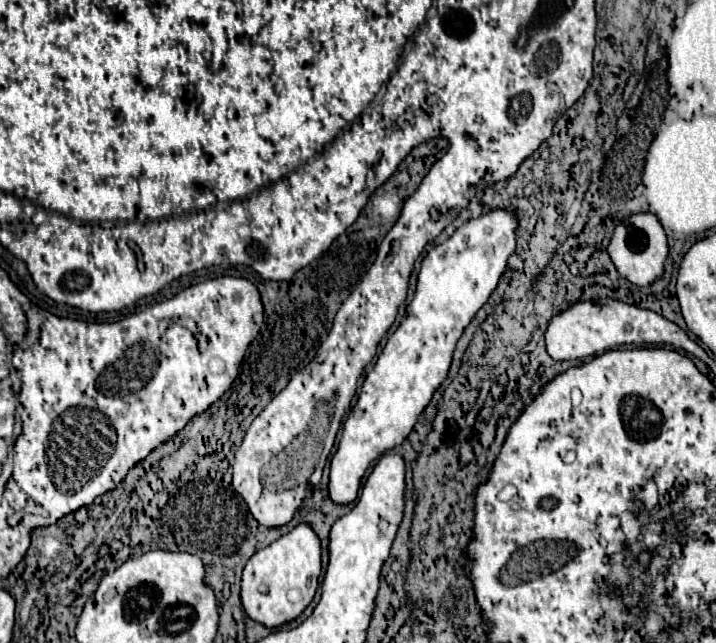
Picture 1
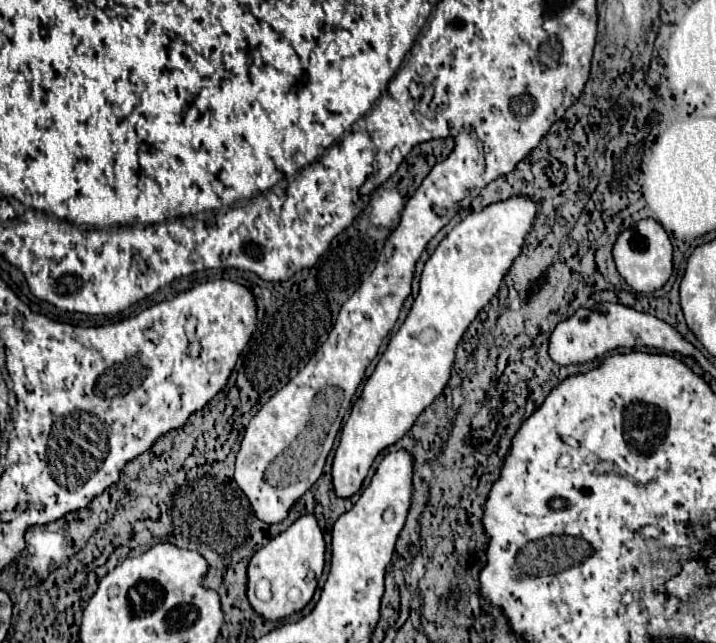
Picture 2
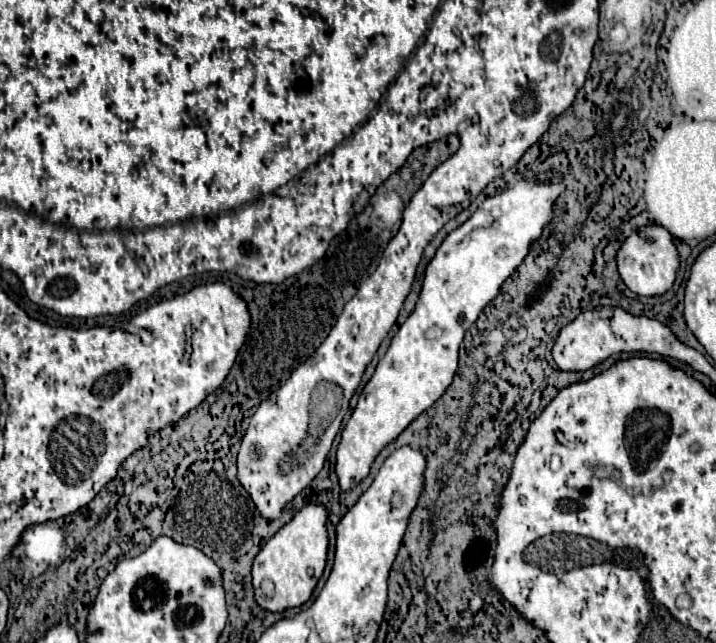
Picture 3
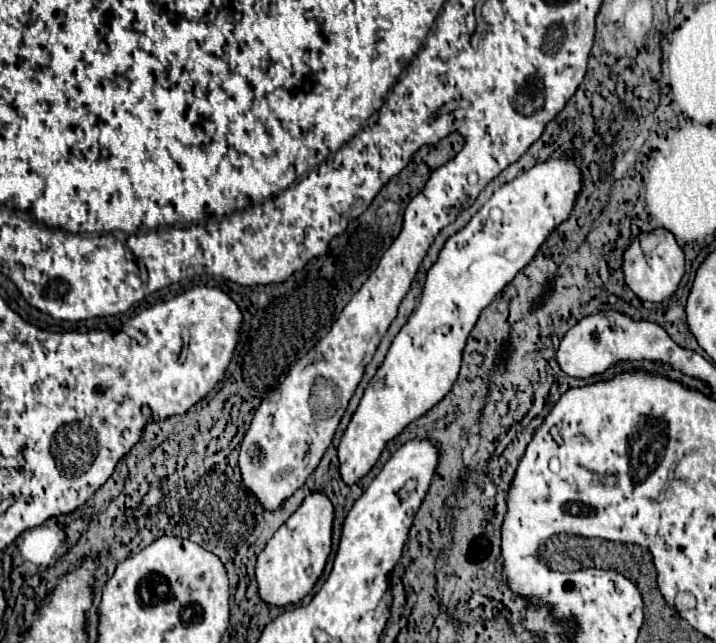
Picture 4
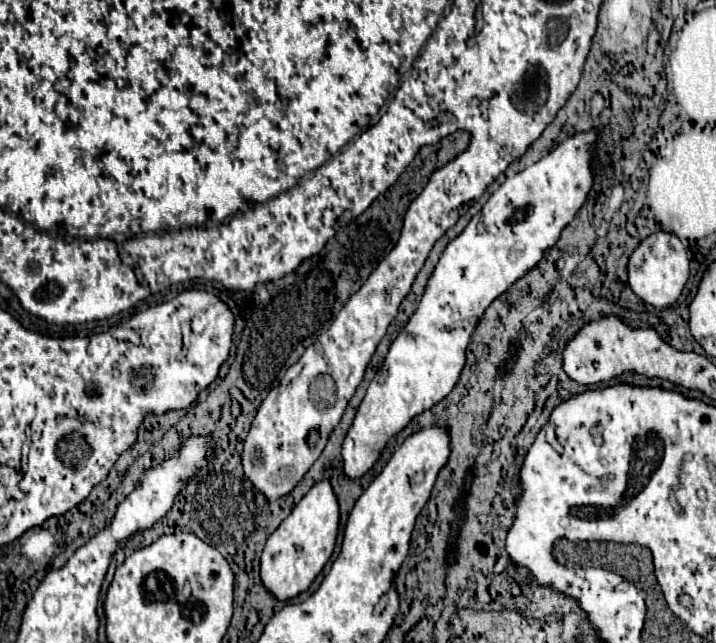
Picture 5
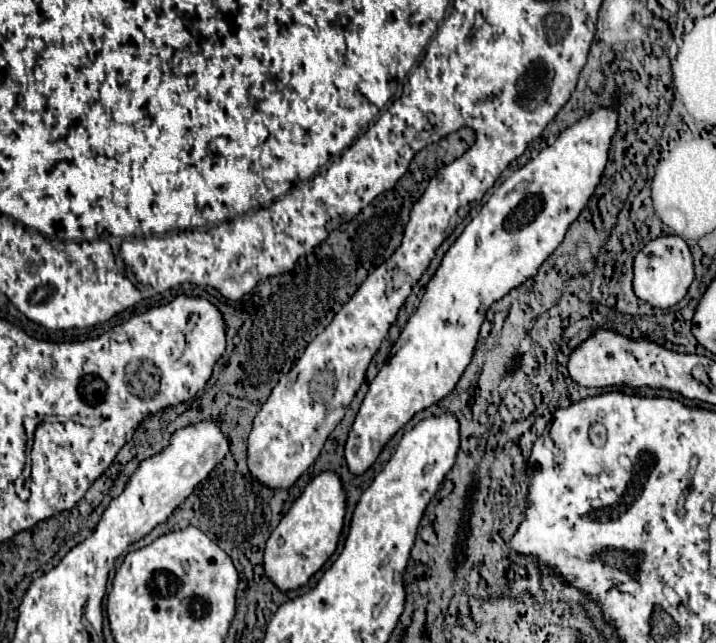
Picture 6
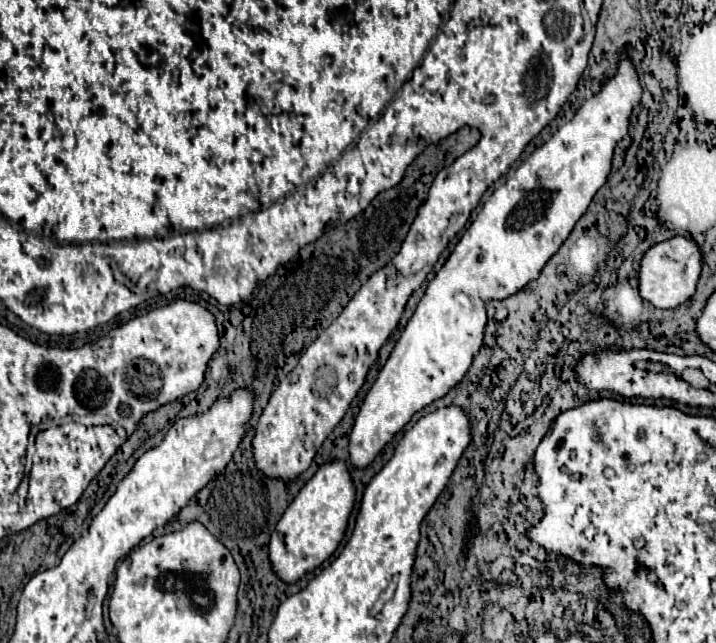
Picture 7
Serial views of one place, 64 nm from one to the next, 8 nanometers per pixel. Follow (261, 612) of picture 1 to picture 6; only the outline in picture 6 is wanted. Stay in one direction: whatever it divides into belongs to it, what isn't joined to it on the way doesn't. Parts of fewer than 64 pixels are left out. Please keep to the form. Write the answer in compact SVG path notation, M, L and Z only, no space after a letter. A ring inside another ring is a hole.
M322 472L306 486L270 534L264 550L264 574L272 580L272 584L276 584L276 588L280 588L280 592L292 592L308 584L314 572L318 572L334 554L344 524L344 510L346 494L336 474Z

